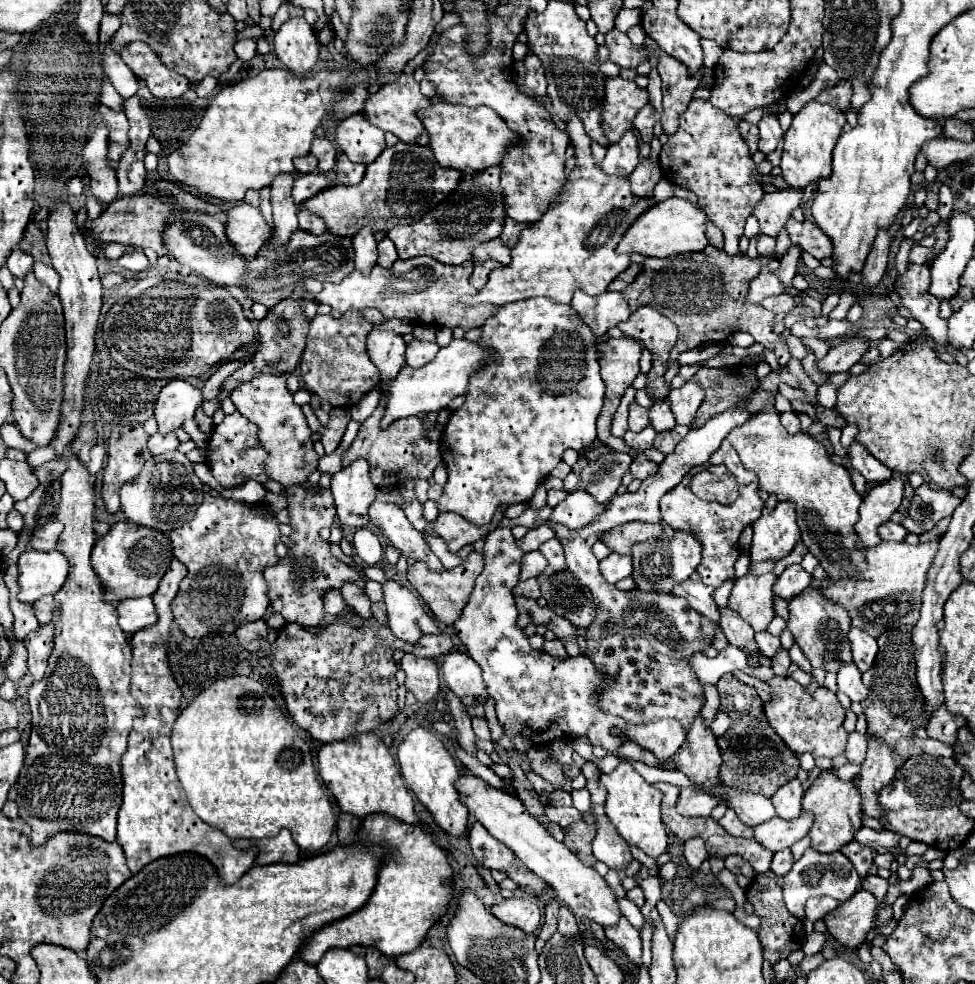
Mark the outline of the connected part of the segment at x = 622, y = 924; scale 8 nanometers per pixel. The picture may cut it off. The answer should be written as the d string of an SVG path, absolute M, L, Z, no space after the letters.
M621 916L621 920L615 926L605 928L605 936L615 946L619 946L637 966L641 966L641 938L639 938L639 930L633 928L625 916Z

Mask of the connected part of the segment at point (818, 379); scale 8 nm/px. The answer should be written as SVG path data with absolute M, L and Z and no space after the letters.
M809 350L807 356L801 361L805 373L815 382L817 385L824 384L829 375L822 372L816 365L815 354L812 350Z

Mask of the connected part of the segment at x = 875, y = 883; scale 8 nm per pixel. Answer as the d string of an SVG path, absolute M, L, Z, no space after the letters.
M869 874L869 876L865 876L865 880L861 882L861 888L867 890L867 892L871 892L871 894L877 898L877 902L881 902L881 900L885 898L887 886L889 886L887 880L883 880L883 878L877 876L877 874Z

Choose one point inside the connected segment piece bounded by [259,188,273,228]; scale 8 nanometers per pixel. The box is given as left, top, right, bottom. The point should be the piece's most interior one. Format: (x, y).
(265, 204)

